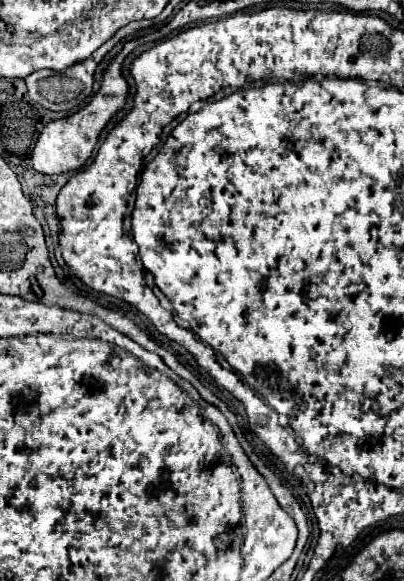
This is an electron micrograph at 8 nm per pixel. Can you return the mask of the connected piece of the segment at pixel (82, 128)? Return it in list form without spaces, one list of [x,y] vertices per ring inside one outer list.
[[[138,39],[128,41],[122,47],[122,51],[110,61],[110,65],[104,69],[98,93],[92,97],[92,101],[84,109],[80,109],[71,117],[62,117],[62,119],[50,121],[42,129],[42,133],[38,135],[38,141],[32,149],[32,157],[30,157],[32,167],[38,173],[56,175],[56,173],[64,173],[64,171],[76,171],[86,163],[86,159],[92,155],[92,151],[98,143],[98,135],[104,129],[104,125],[110,121],[110,117],[116,111],[120,111],[124,107],[126,93],[128,93],[128,83],[124,81],[124,77],[120,73],[120,67],[122,67],[122,61],[128,57],[128,53],[132,53],[136,47],[138,47]]]

